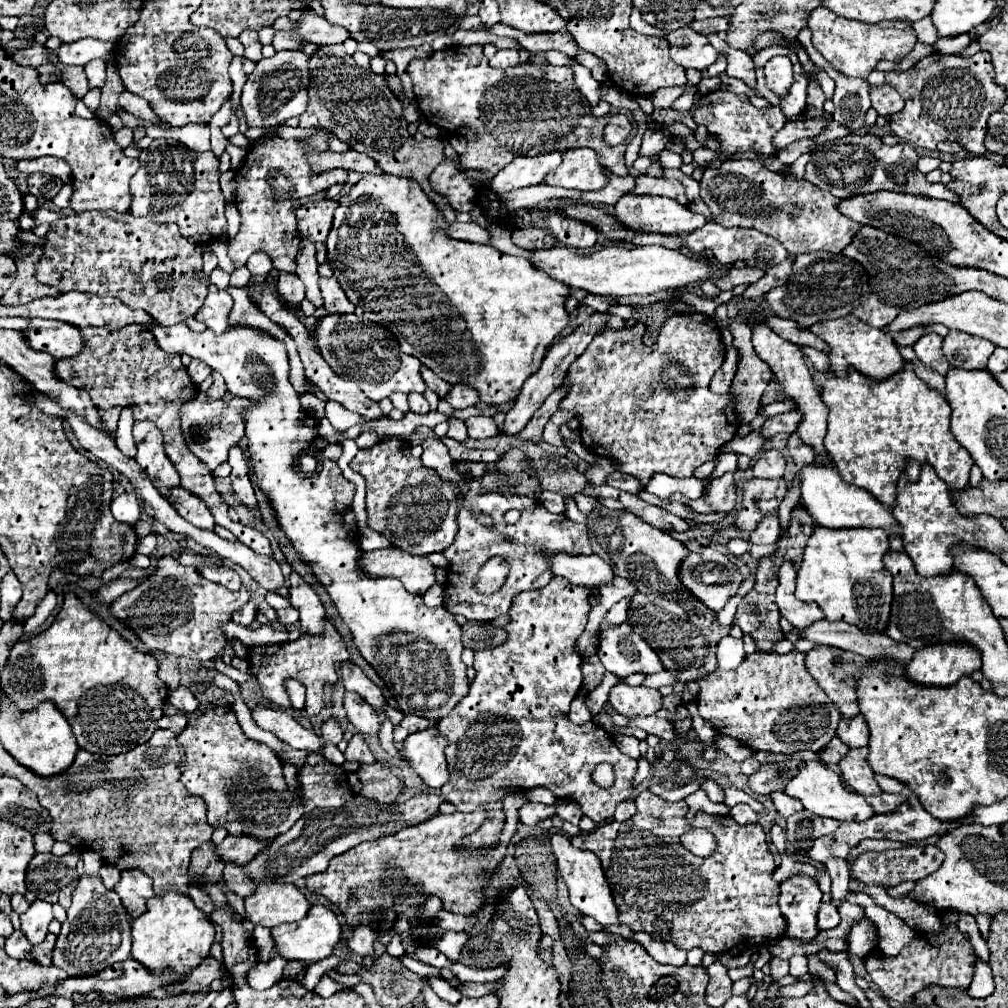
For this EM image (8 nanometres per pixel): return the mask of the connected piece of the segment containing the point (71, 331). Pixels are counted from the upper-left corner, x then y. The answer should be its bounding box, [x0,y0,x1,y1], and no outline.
[25,319,83,359]

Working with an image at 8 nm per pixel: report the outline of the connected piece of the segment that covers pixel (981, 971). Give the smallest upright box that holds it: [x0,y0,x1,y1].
[969,959,995,999]

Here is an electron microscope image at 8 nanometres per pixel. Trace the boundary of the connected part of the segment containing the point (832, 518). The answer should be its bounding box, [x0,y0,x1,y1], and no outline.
[801,465,903,537]

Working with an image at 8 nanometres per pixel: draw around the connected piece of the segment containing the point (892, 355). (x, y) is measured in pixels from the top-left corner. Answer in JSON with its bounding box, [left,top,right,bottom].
[809,315,905,381]

